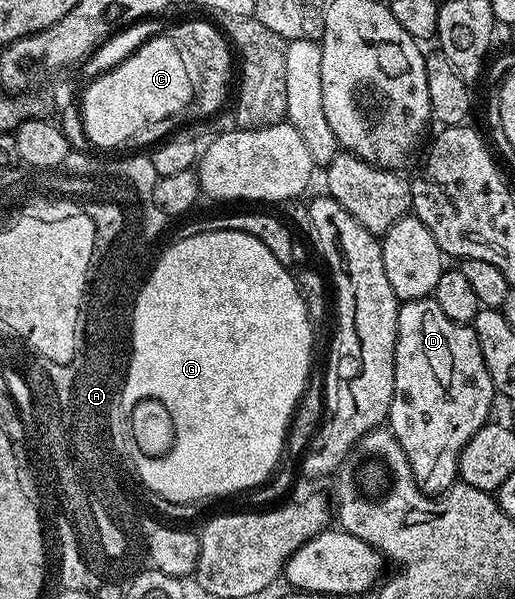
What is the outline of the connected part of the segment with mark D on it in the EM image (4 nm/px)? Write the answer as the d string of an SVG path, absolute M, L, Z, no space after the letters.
M409 299L400 303L396 322L396 364L394 365L394 397L386 420L396 440L404 447L418 489L425 495L449 491L460 473L460 448L468 443L478 429L489 422L488 410L498 392L486 369L475 326L455 323L438 309L436 300Z

